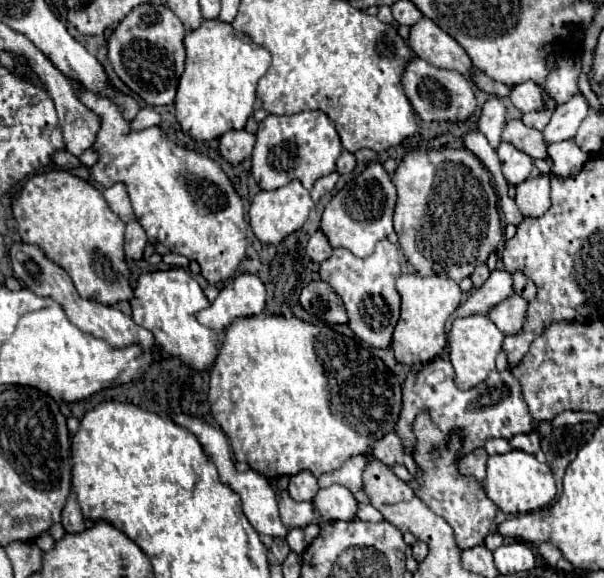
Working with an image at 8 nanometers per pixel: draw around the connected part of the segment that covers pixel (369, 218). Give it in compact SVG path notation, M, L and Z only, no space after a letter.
M373 161L329 201L321 217L321 231L327 235L331 247L345 247L357 257L367 257L373 253L375 243L393 231L395 201L397 189L391 183L391 175L379 161Z

